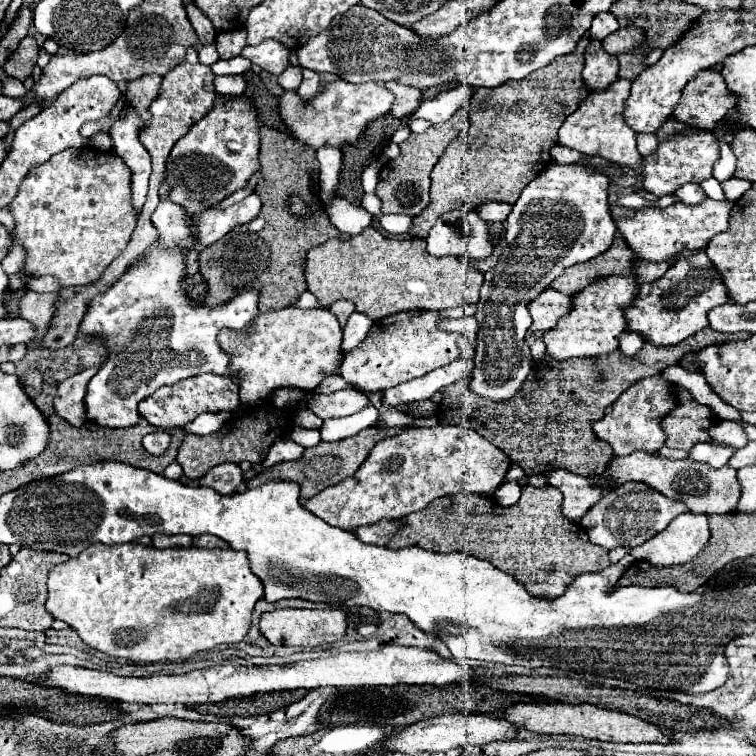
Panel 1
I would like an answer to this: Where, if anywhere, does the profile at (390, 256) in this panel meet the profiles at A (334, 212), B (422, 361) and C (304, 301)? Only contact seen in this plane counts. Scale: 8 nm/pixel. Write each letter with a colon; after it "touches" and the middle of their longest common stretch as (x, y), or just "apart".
A: touches (361, 231)
B: touches (407, 311)
C: touches (315, 296)

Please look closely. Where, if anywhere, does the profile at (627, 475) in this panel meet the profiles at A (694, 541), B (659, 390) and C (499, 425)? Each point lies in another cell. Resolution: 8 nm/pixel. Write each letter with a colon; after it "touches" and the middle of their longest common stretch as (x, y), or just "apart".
A: touches (697, 513)
B: touches (636, 451)
C: touches (605, 468)

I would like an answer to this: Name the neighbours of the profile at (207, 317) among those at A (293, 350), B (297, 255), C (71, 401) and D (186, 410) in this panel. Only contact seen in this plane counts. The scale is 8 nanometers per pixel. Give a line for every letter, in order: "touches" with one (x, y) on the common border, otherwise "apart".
A: touches (229, 352)
B: touches (256, 193)
C: touches (85, 393)
D: touches (180, 381)

